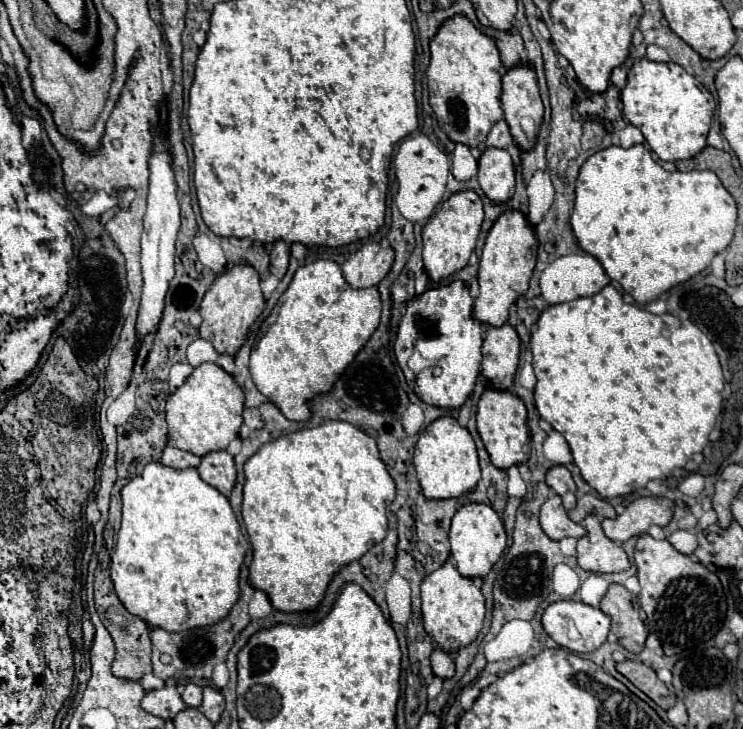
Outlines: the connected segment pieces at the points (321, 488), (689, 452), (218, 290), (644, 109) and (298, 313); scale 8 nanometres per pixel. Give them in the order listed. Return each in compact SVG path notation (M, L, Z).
M324 420L318 428L304 428L292 434L284 434L272 442L262 444L262 448L246 460L244 464L244 500L242 500L242 520L250 538L250 544L254 548L254 560L250 564L250 584L254 588L264 590L270 596L270 602L276 610L282 612L300 612L300 610L314 610L318 606L318 602L324 598L326 586L332 580L332 576L346 566L348 562L362 558L376 542L384 540L384 534L388 530L388 522L386 522L386 506L394 500L396 496L396 484L392 480L392 476L386 470L386 464L380 458L376 440L372 436L368 436L366 432L362 432L360 428L356 428L350 422L344 420Z
M608 284L594 296L548 306L538 318L538 330L532 334L530 348L532 348L532 356L534 356L534 362L532 362L534 372L538 378L538 384L534 390L534 400L536 400L536 408L540 412L540 418L550 422L552 428L566 438L566 442L572 450L572 456L574 456L574 464L580 468L582 478L602 498L629 495L636 488L644 488L650 480L666 480L676 468L684 468L686 462L692 460L692 456L696 452L702 452L704 446L708 444L708 436L710 436L710 432L716 424L716 418L720 414L720 406L722 406L720 392L724 390L726 381L712 342L692 322L680 320L670 314L662 314L662 316L650 314L648 310L624 302L622 294L612 284Z
M230 264L226 266L208 292L204 294L204 300L200 304L200 338L214 344L218 354L236 354L240 346L246 342L248 328L254 324L254 320L264 310L264 296L260 292L260 276L250 264Z
M642 58L628 72L628 84L622 90L622 104L628 122L642 130L652 152L656 152L660 160L676 162L692 158L706 146L715 100L682 66L674 62L660 64Z
M316 260L312 264L304 264L296 270L290 286L278 298L274 310L266 320L266 332L252 348L250 354L250 374L256 388L270 398L288 420L308 420L308 398L320 392L328 392L344 368L354 360L358 350L372 336L376 326L380 324L380 292L376 286L370 288L352 288L342 276L342 270L332 260Z

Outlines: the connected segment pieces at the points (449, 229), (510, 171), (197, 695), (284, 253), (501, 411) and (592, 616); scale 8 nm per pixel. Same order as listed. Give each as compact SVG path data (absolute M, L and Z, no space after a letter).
M464 190L452 194L442 204L442 208L428 220L428 224L422 230L422 242L424 242L422 260L424 260L424 270L432 282L440 282L442 278L452 276L454 272L462 270L468 264L468 258L478 242L482 218L484 212L480 196L472 190Z
M488 148L478 160L478 182L486 198L504 204L514 194L514 164L506 150Z
M186 684L182 690L182 700L186 702L186 706L198 708L202 704L202 688L196 684Z
M276 240L270 248L270 272L282 278L288 268L288 258L290 258L290 244L284 240Z
M486 388L486 392L480 398L480 404L478 404L476 426L478 426L478 434L484 442L484 448L490 454L490 460L496 468L508 470L512 466L520 466L520 464L528 462L528 458L530 458L530 454L528 454L530 452L530 430L526 424L524 402L518 396L514 396L512 392Z
M560 600L550 604L544 610L542 616L542 626L544 630L552 636L552 640L556 644L560 644L562 648L568 648L572 652L592 652L596 648L600 648L606 642L606 636L610 632L610 618L594 606L588 606L584 602L574 602L574 600Z

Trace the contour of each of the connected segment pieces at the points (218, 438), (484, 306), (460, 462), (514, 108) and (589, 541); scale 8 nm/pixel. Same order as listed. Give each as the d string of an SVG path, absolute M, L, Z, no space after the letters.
M204 362L194 368L186 382L166 402L168 442L196 456L204 456L212 450L226 450L230 440L234 440L240 432L242 412L244 392L234 382L234 378L220 370L218 364Z
M508 210L496 220L492 230L488 232L488 238L480 256L480 266L478 266L480 294L474 302L472 318L488 326L506 324L510 306L518 300L518 296L522 296L528 290L528 280L536 264L536 248L538 248L536 230L528 224L522 212Z
M444 416L434 420L418 438L414 450L414 466L426 500L448 500L458 498L480 482L480 466L474 440L466 428L462 428L454 418Z
M518 64L502 76L502 110L504 120L510 128L510 134L520 150L530 150L534 144L520 130L520 118L530 116L536 122L536 128L542 124L542 100L538 92L538 82L534 68L528 64Z
M588 514L584 518L582 526L588 530L584 538L578 540L578 566L582 566L588 572L622 572L630 568L630 560L622 546L606 538L602 532L600 520L594 514Z

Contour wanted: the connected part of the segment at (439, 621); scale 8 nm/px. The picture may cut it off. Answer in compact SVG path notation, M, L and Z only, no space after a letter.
M446 562L442 568L424 578L420 592L422 592L424 630L436 642L438 650L454 654L462 646L468 646L476 640L478 632L482 630L486 610L484 610L484 596L470 578L460 576L460 572L450 562Z

